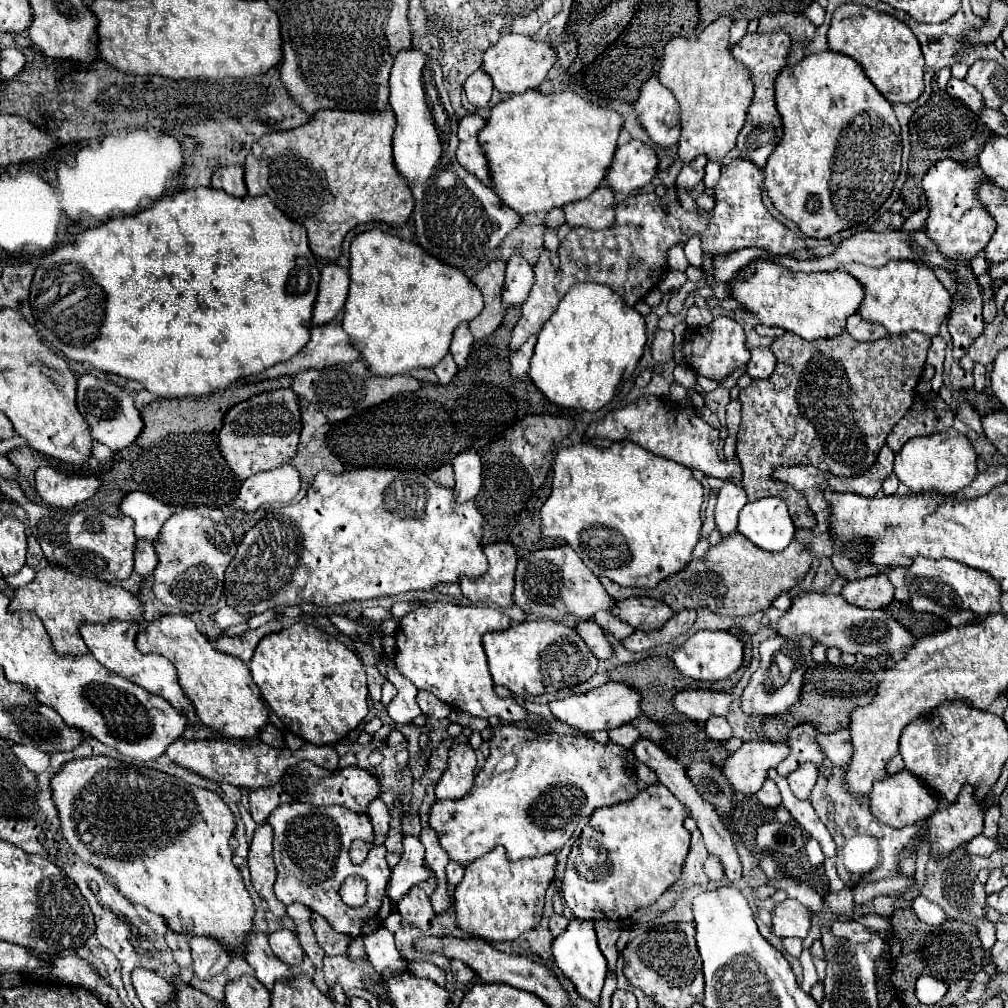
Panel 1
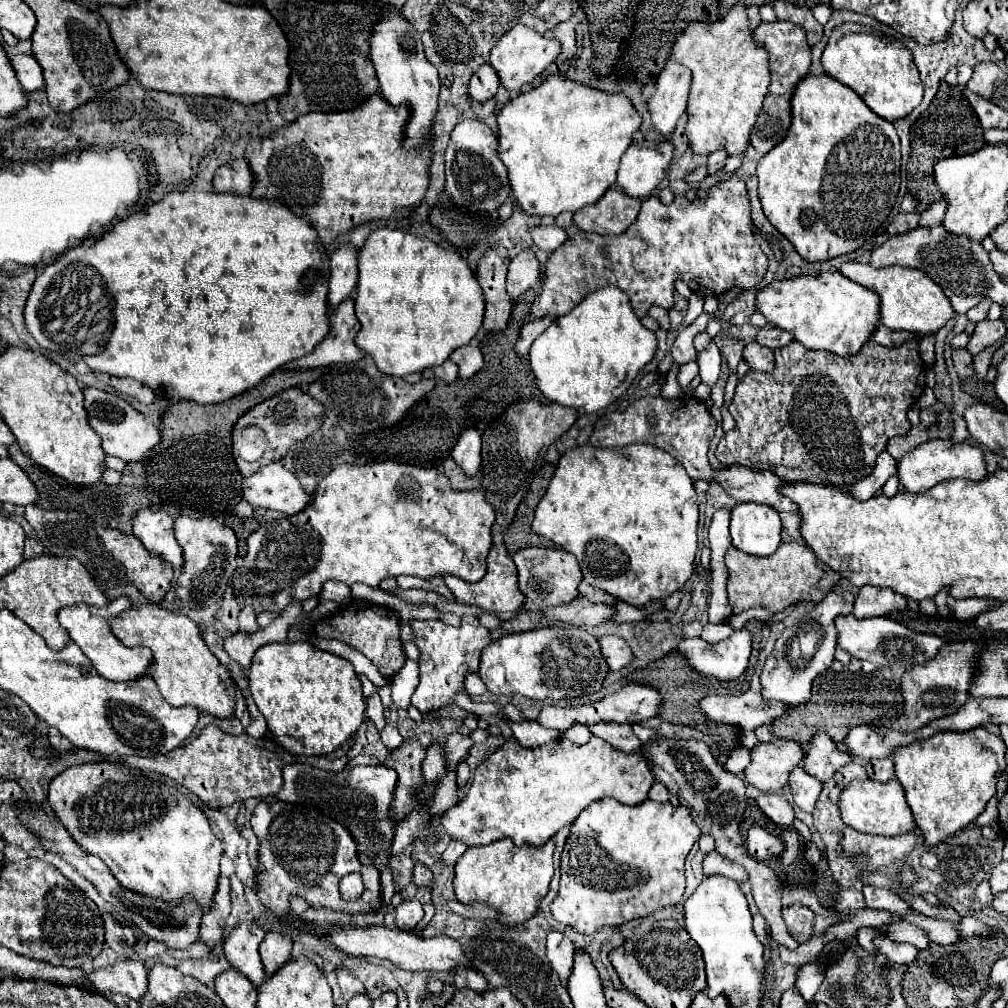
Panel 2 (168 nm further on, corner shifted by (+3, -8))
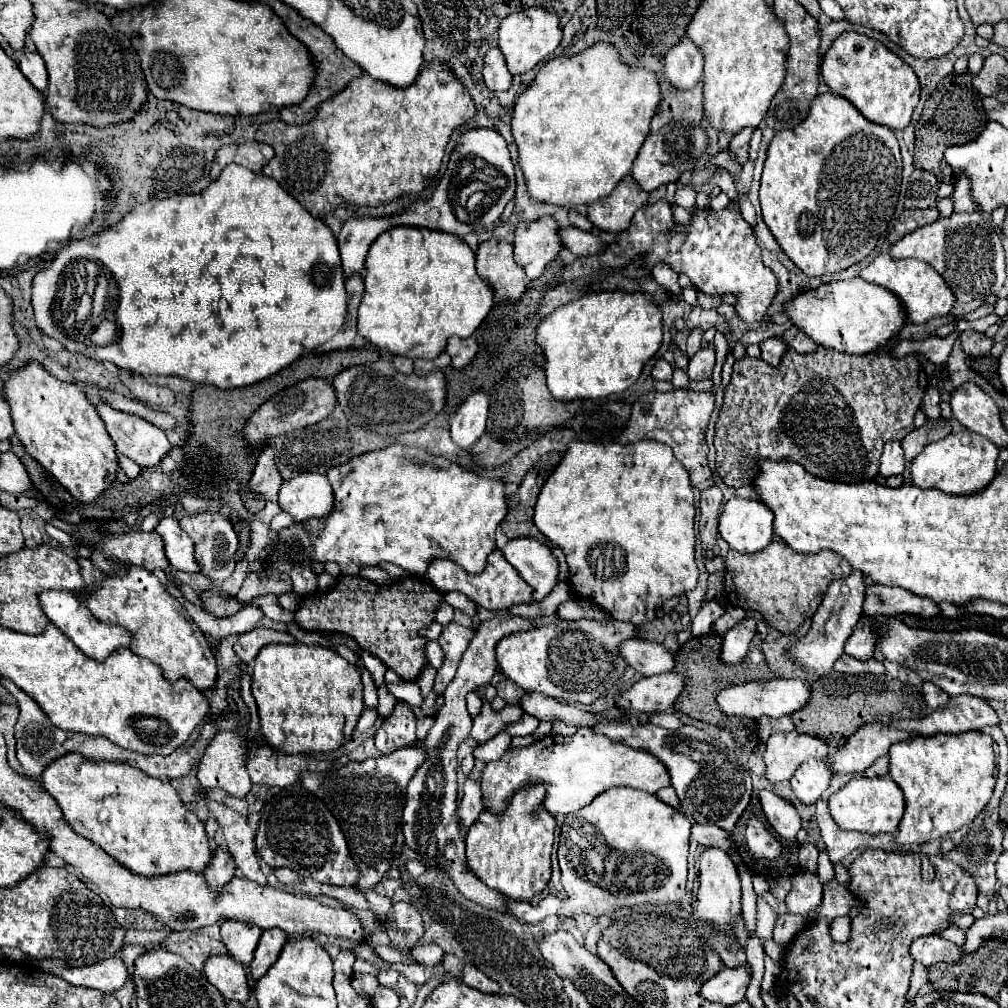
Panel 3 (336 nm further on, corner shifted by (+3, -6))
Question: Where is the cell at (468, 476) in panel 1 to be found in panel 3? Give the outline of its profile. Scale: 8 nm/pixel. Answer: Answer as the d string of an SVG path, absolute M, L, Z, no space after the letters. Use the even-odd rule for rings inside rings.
M485 391L471 393L451 419L451 439L463 449L471 449L485 433L487 411L489 401L485 401Z

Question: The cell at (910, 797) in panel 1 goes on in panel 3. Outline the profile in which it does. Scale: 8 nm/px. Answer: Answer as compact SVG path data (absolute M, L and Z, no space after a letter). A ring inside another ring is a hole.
M855 777L847 785L843 785L837 793L833 793L827 801L829 813L835 819L835 823L841 829L847 831L859 831L859 833L893 833L897 831L897 823L903 817L905 801L903 793L889 777L885 779L867 779L867 777Z

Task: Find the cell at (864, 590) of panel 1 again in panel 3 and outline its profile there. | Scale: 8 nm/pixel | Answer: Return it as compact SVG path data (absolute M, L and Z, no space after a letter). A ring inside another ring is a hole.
M871 585L867 589L863 613L867 615L911 613L921 617L935 617L941 613L941 609L939 609L939 603L929 601L929 597L917 597L915 593L909 593L907 589Z

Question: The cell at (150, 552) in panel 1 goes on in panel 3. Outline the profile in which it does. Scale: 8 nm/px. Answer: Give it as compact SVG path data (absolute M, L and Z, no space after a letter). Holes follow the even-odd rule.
M43 591L43 593L39 593L39 603L41 603L41 609L47 615L47 619L57 629L61 629L61 633L69 641L73 641L87 657L93 657L97 661L103 661L115 649L127 647L131 643L131 633L125 627L105 625L105 623L97 621L97 617L93 617L89 613L89 609L85 607L85 603L75 593L71 593L71 591Z

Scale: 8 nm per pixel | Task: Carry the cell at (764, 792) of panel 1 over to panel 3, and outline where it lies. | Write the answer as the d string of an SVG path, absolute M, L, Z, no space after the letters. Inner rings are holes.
M761 791L758 794L765 817L769 825L775 829L775 833L787 841L793 841L801 829L801 817L797 809L785 801L783 797L775 795L773 791Z

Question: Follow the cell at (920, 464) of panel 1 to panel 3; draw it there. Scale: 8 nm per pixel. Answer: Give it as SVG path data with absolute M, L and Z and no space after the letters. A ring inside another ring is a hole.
M969 431L951 433L949 437L927 445L923 453L913 459L911 465L913 485L921 489L935 487L949 495L971 495L975 491L985 489L987 483L991 483L993 477L997 475L997 455L999 455L997 445L981 435Z

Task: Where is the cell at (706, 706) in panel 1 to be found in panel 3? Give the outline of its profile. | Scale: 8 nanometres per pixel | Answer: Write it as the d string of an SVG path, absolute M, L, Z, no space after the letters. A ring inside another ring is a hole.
M771 679L771 681L749 681L743 685L733 685L723 689L717 695L717 703L723 713L739 715L739 717L781 717L791 715L807 705L811 695L811 687L803 679Z

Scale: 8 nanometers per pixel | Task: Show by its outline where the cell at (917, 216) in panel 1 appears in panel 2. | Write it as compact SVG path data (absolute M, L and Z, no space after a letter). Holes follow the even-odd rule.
M937 201L933 205L929 205L923 213L921 213L921 219L919 219L919 225L921 227L933 227L933 225L939 225L941 219L945 215L945 201Z

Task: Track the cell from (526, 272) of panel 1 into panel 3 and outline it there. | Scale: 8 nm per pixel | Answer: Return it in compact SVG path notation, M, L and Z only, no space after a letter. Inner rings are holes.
M549 215L517 225L513 239L515 261L525 267L529 279L537 279L547 263L559 255L563 247L559 229L557 221Z

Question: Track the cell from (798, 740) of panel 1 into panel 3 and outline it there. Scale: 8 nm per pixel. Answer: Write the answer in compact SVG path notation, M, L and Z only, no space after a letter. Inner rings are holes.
M881 721L861 725L841 747L839 755L827 757L827 767L833 773L863 773L877 757L887 755L893 743L909 737L913 737L913 733Z

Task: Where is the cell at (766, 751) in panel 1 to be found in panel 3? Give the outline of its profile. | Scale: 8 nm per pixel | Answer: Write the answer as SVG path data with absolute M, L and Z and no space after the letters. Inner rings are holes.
M777 731L767 739L767 751L763 755L767 765L765 777L771 783L789 781L805 759L825 759L827 755L829 747L819 737L797 731Z

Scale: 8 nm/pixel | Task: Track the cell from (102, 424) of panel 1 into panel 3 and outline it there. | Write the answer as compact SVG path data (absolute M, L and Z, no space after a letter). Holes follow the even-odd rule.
M97 403L97 411L111 439L115 441L117 451L133 459L137 465L153 467L169 453L171 443L165 431L155 427L153 423L137 415L117 411L107 403Z

